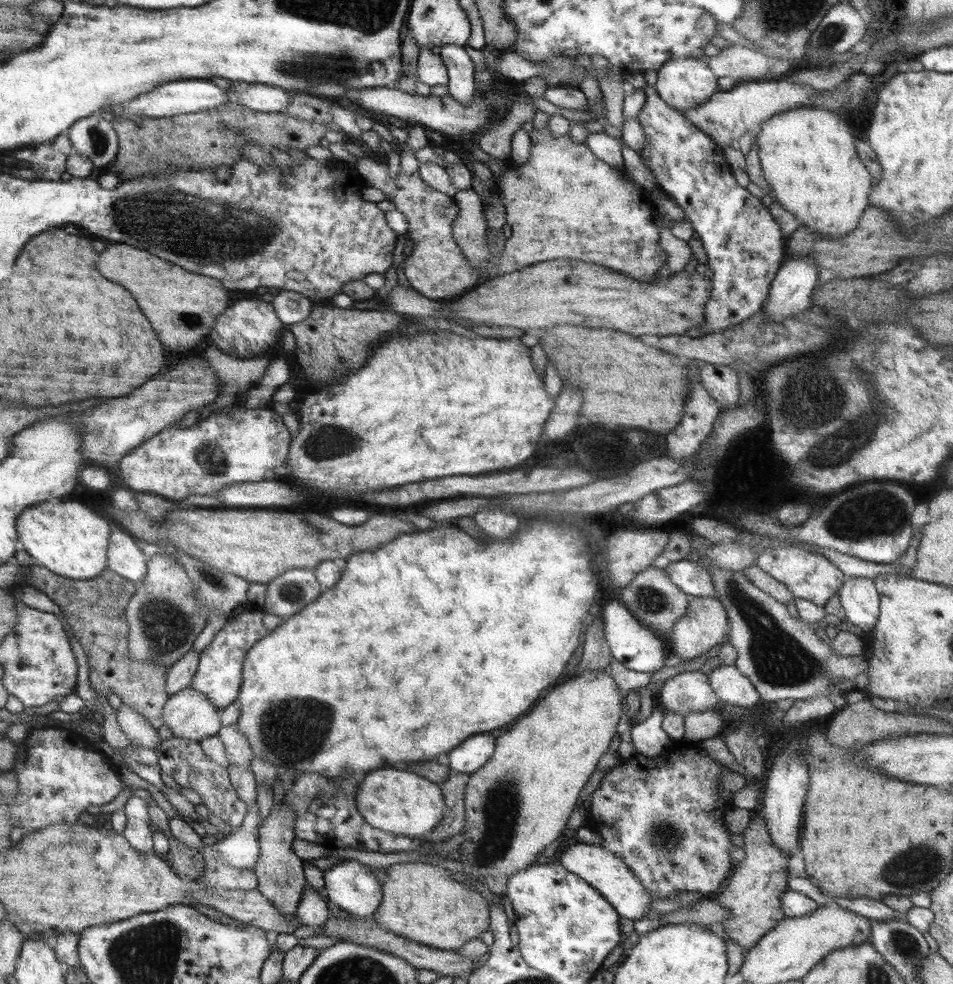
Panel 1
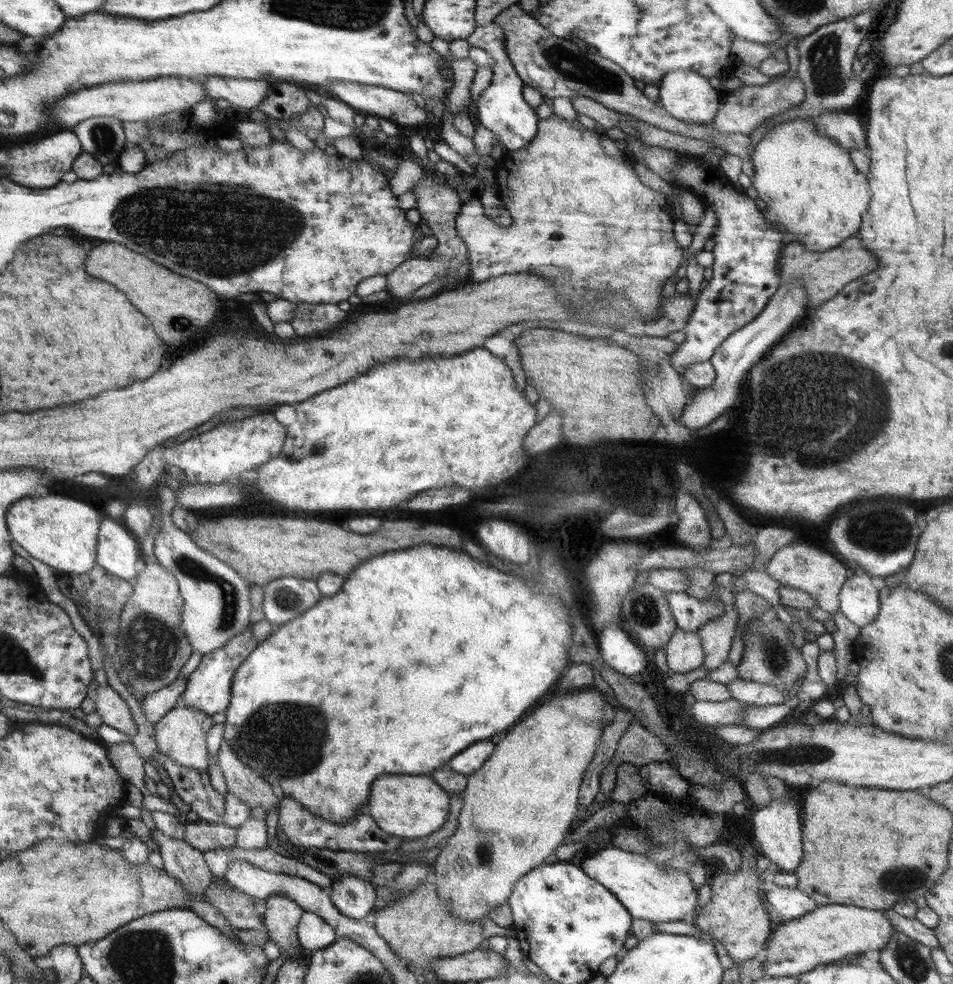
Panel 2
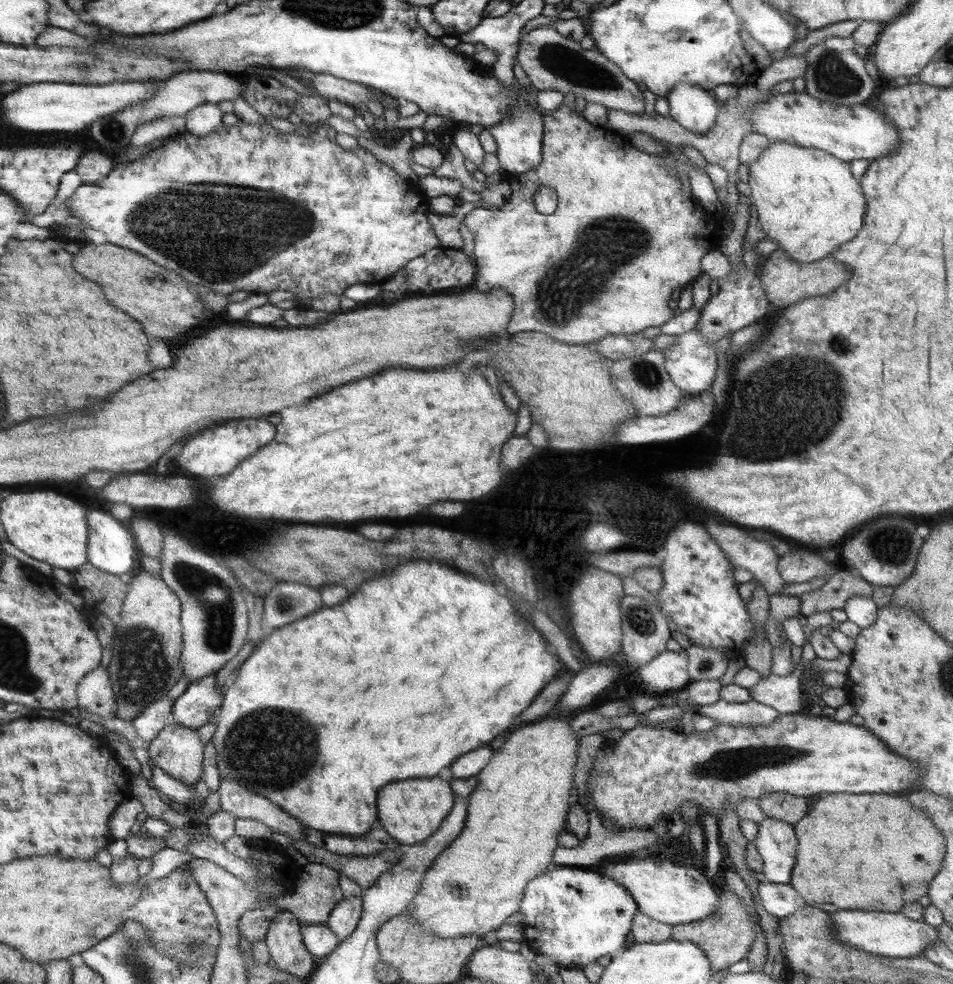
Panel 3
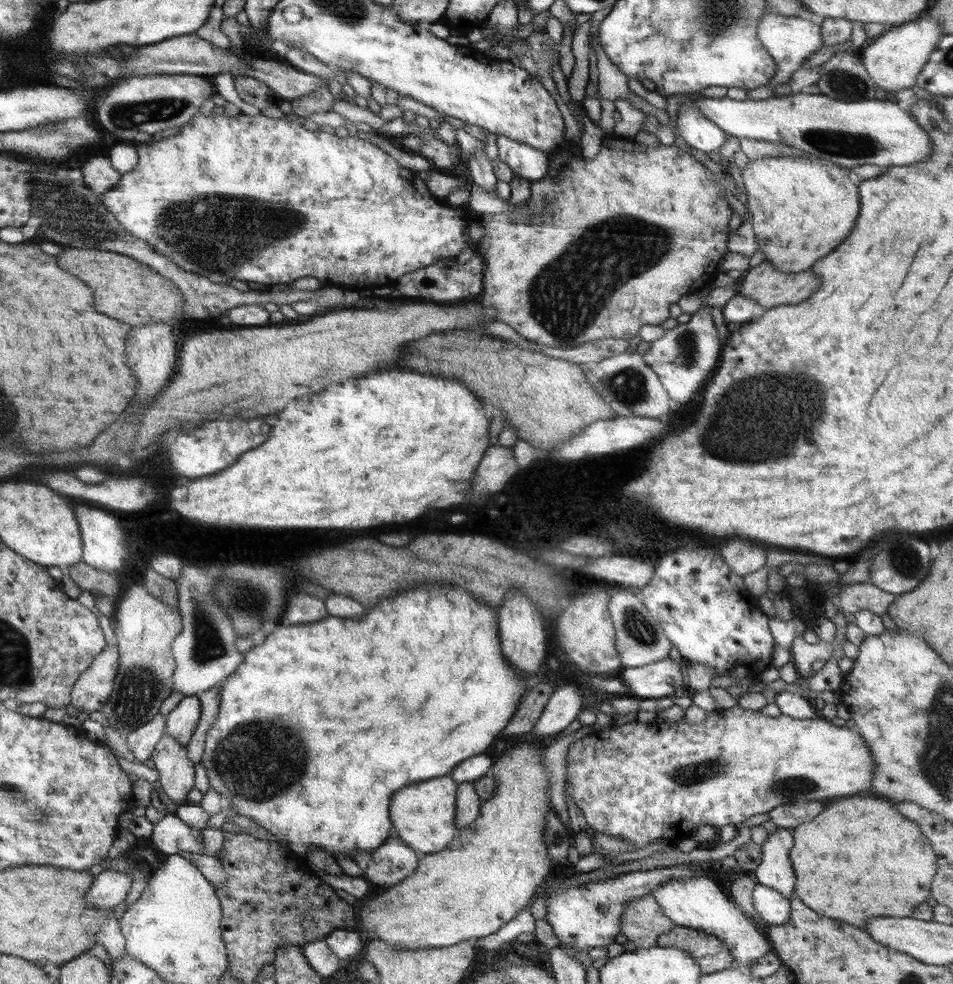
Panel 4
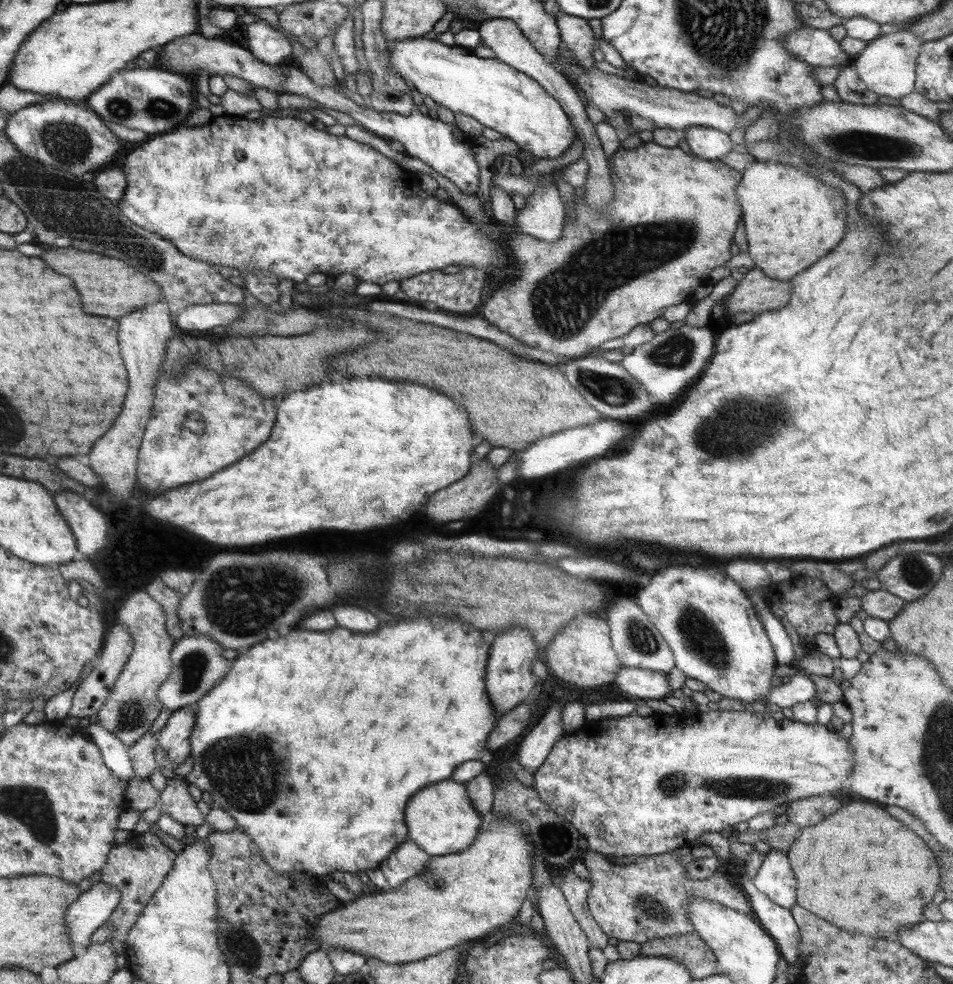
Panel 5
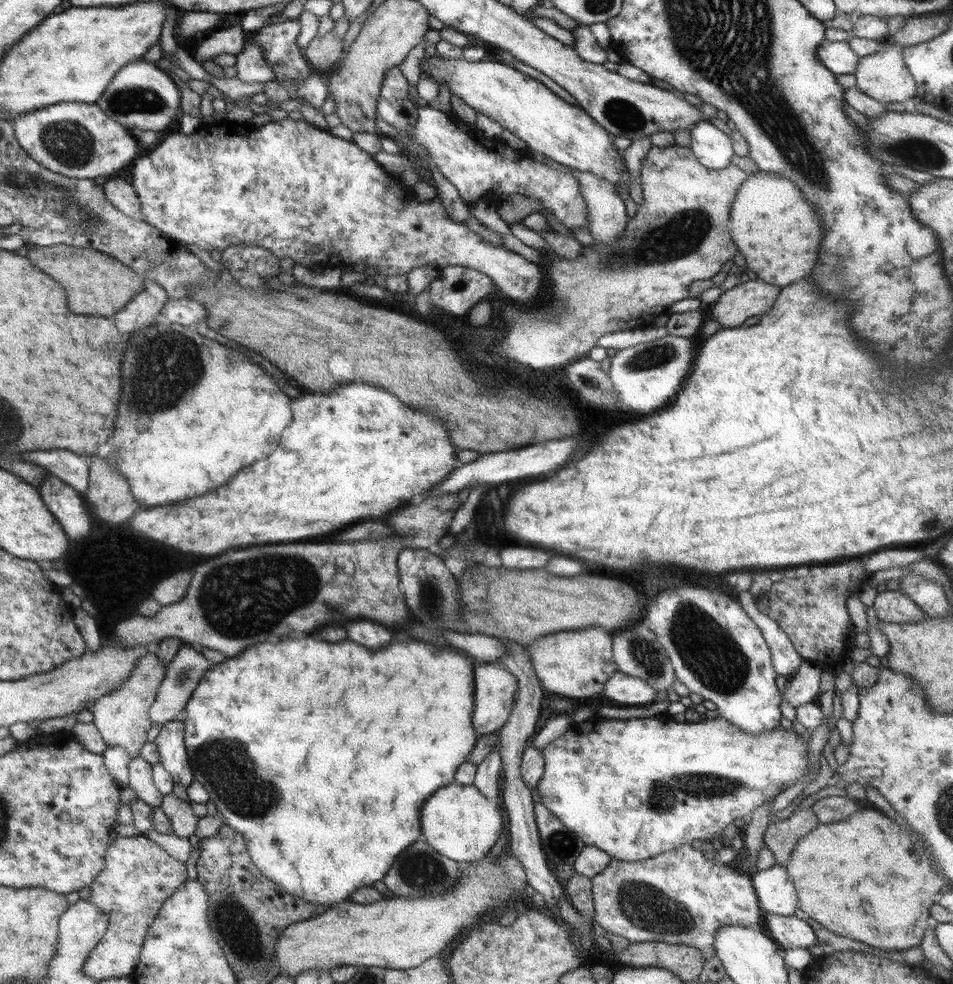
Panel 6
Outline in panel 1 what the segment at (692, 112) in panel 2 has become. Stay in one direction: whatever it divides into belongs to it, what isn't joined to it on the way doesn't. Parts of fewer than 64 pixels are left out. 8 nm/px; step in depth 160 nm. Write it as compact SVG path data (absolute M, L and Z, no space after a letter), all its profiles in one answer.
M681 58L662 64L655 84L658 94L678 112L706 102L719 90L717 76L707 60Z

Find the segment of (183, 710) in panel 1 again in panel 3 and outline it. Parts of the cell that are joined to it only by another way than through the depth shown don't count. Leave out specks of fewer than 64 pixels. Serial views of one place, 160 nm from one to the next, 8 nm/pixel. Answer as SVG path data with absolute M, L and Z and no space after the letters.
M172 723L165 726L148 748L154 765L188 786L202 778L202 738L198 729Z

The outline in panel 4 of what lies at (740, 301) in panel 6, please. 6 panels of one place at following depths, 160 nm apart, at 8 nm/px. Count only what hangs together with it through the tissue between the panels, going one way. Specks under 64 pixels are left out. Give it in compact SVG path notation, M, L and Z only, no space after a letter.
M762 261L758 266L746 271L736 285L737 293L753 298L760 306L771 309L775 306L798 304L804 302L820 288L821 282L814 271L786 273L778 270L770 261Z

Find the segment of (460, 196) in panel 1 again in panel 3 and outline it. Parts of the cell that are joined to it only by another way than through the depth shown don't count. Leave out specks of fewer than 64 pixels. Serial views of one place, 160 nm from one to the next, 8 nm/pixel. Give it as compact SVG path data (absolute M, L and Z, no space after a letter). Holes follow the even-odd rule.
M562 104L558 109L554 111L545 111L543 110L543 142L542 142L542 162L539 162L539 165L533 171L526 171L522 174L514 174L512 173L512 180L514 182L508 182L510 184L510 200L502 207L502 211L494 213L491 209L485 209L483 207L475 207L471 210L463 219L463 224L468 228L470 232L472 232L474 236L474 250L473 250L473 261L475 264L475 277L474 277L474 286L476 289L481 291L489 291L494 287L498 287L499 289L506 290L507 293L510 293L514 297L514 312L512 313L512 320L508 323L507 330L505 334L507 336L513 335L521 332L539 332L550 335L554 338L554 341L558 340L558 342L562 342L562 344L568 344L570 346L578 346L584 345L587 346L590 343L596 343L600 341L601 338L607 337L608 335L629 335L640 333L644 330L644 328L650 327L660 327L663 324L668 323L671 318L674 316L674 310L668 306L668 300L670 296L676 288L683 288L683 285L686 282L693 282L695 278L698 278L698 275L702 273L701 269L701 258L708 252L712 252L713 250L718 250L719 246L724 240L724 236L720 233L721 230L721 215L718 214L706 214L706 211L703 209L703 206L695 200L695 196L692 193L682 193L682 184L683 181L680 180L675 174L671 174L669 170L666 170L663 167L663 162L661 162L660 155L653 155L650 153L646 153L638 148L635 148L633 144L628 140L627 136L620 135L618 133L614 133L608 129L601 129L600 127L595 127L590 123L582 114L577 112L577 110L569 104ZM541 186L549 186L553 188L557 192L557 206L554 214L542 214L536 210L534 204L534 195L538 192L538 189Z

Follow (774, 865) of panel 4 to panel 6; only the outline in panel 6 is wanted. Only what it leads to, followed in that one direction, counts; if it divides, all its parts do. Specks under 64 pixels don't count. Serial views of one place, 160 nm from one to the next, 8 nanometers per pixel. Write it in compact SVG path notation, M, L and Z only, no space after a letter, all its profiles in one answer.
M776 864L768 870L753 871L751 881L764 913L795 915L799 907L797 891L784 866Z

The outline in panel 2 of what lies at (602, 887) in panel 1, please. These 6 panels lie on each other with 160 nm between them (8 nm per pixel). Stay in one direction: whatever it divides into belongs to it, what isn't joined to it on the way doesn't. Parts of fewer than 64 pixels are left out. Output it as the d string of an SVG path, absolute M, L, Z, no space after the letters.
M603 847L580 862L580 868L590 878L606 887L634 919L650 922L688 920L697 906L698 890L687 873L674 869L658 869L644 854L633 854L618 848Z

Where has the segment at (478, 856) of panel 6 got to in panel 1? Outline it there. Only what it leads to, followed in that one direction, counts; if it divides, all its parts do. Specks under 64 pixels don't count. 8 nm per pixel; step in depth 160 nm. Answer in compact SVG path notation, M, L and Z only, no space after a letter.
M384 768L370 772L360 782L360 790L356 792L356 808L374 828L399 837L423 839L444 816L446 805L440 792L439 784L430 782L430 779L420 778L418 774L406 770Z

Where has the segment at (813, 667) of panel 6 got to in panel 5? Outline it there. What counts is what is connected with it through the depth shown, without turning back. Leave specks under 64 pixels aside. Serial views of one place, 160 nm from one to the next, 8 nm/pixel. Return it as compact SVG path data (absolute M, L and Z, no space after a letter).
M794 639L796 662L798 662L797 674L790 678L790 682L773 686L771 691L764 696L766 703L777 704L782 708L791 708L800 702L815 701L817 688L811 679L811 673L799 666L799 660L806 654L801 651L800 641Z

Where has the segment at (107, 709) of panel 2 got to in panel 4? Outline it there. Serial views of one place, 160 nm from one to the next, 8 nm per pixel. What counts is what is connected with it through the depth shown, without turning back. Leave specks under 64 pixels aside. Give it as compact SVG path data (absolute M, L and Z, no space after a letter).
M116 645L107 646L98 654L73 686L71 704L74 708L89 714L103 710L113 691L114 678L119 669L118 659Z

